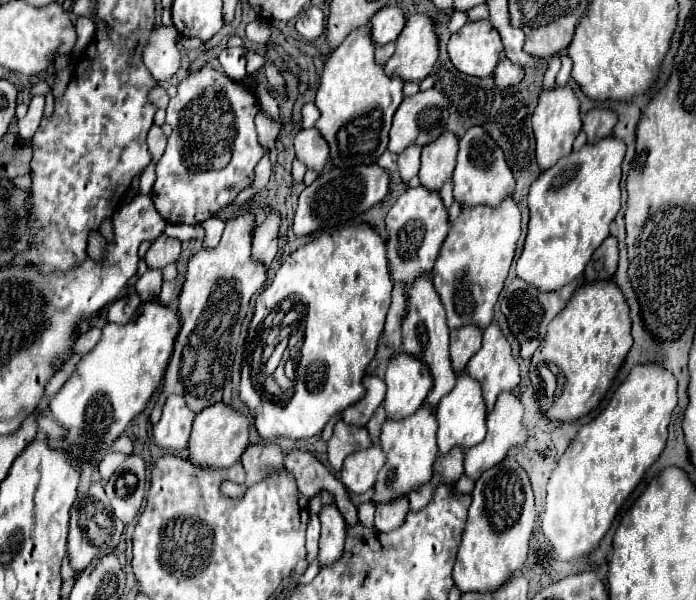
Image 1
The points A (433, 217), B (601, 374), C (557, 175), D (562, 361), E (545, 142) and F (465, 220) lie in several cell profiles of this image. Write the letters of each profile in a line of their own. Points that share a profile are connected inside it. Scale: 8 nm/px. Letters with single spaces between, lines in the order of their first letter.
A
B D
C
E
F

